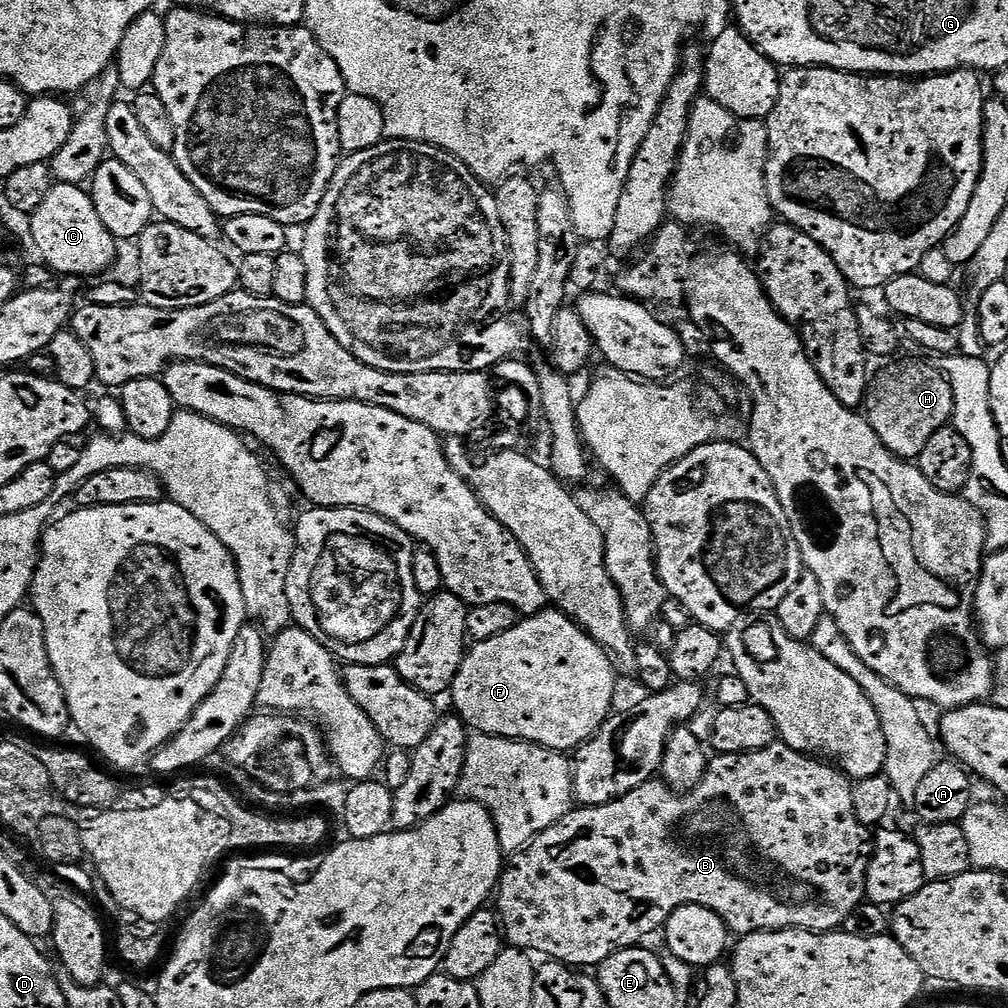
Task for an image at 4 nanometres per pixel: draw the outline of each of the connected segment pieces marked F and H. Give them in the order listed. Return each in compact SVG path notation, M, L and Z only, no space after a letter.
M548 606L543 612L523 617L519 624L506 630L506 634L498 638L490 638L481 644L472 644L464 653L464 661L452 683L450 697L452 696L452 704L456 707L453 708L455 715L459 716L469 729L477 733L486 736L504 736L508 740L525 740L527 744L541 744L543 748L568 754L586 743L604 725L613 711L612 703L616 700L616 672L618 673L617 665L605 648L598 642L594 642L594 638L590 638L590 634L582 631L580 625L572 621L566 613Z
M920 360L890 362L869 381L864 412L868 424L892 456L909 462L919 459L931 435L952 419L953 391L944 373Z

